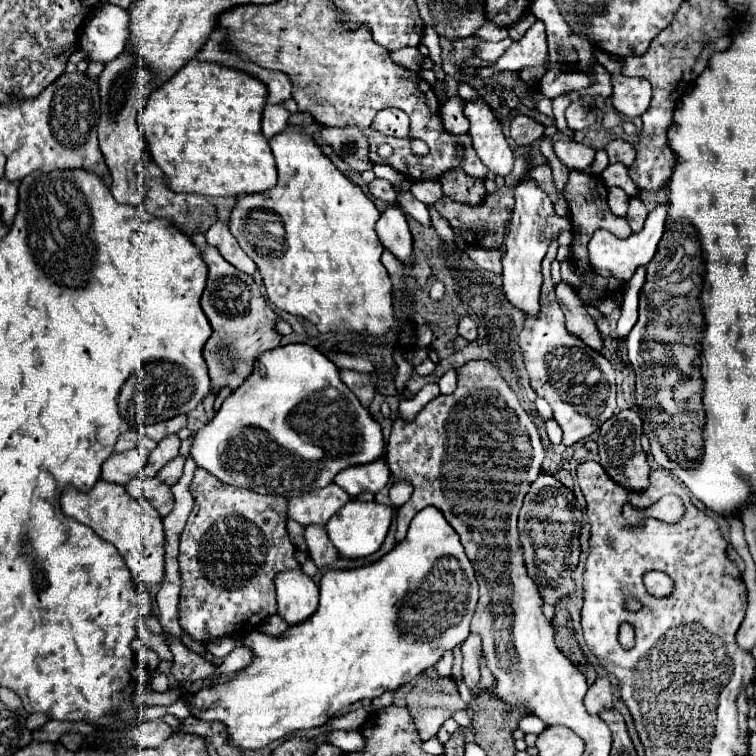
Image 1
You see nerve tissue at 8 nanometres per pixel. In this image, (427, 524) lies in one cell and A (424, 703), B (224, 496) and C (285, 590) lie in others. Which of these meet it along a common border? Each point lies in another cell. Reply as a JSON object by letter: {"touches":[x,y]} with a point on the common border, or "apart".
{"A":{"touches":[420,673]},"B":{"touches":[247,633]},"C":{"touches":[314,610]}}

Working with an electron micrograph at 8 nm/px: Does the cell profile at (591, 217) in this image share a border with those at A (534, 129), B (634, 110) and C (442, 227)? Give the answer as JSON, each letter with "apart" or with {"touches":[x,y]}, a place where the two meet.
{"A":"apart","B":"apart","C":"apart"}

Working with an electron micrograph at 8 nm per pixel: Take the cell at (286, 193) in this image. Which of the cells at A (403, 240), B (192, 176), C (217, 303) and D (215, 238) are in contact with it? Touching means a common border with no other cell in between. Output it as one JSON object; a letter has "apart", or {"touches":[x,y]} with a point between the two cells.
{"A":{"touches":[376,232]},"B":{"touches":[276,169]},"C":{"touches":[267,299]},"D":{"touches":[241,247]}}

